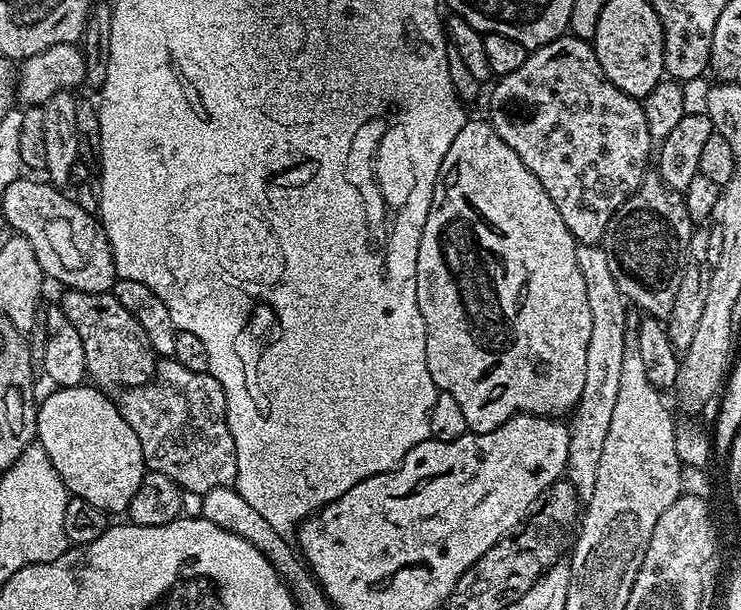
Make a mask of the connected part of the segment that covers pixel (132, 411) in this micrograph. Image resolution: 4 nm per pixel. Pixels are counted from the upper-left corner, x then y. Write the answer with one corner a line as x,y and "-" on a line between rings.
164,358
157,363
154,378
146,384
123,389
118,396
118,407
122,418
138,434
142,442
142,454
147,471
166,474
185,493
203,494
215,488
230,488
237,483
238,462
234,438
228,429
224,415
226,398
222,386
213,378
212,373
186,370
174,358

